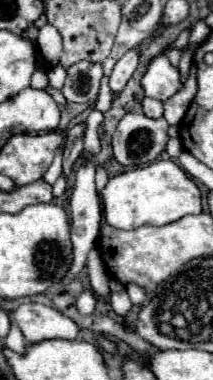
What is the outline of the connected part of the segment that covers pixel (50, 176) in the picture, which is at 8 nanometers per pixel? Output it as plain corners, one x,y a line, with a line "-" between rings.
57,150
57,156
53,158
51,166
47,168
47,172
43,174
43,182
47,184
55,184
55,180
61,176
61,150

